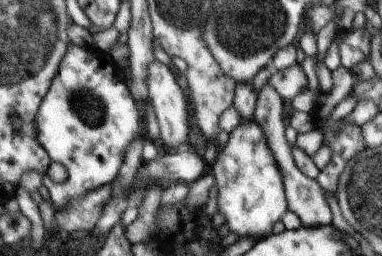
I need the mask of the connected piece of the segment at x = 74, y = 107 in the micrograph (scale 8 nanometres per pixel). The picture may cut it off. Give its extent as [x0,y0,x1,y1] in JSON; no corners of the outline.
[34,44,148,211]

